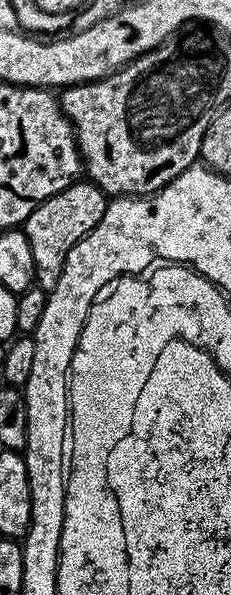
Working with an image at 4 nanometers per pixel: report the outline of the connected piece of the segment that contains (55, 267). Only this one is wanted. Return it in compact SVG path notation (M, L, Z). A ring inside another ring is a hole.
M76 181L61 193L45 200L30 214L23 226L33 254L35 283L42 291L50 293L57 281L61 281L65 257L69 249L100 223L108 205L108 198L102 190L90 181Z

